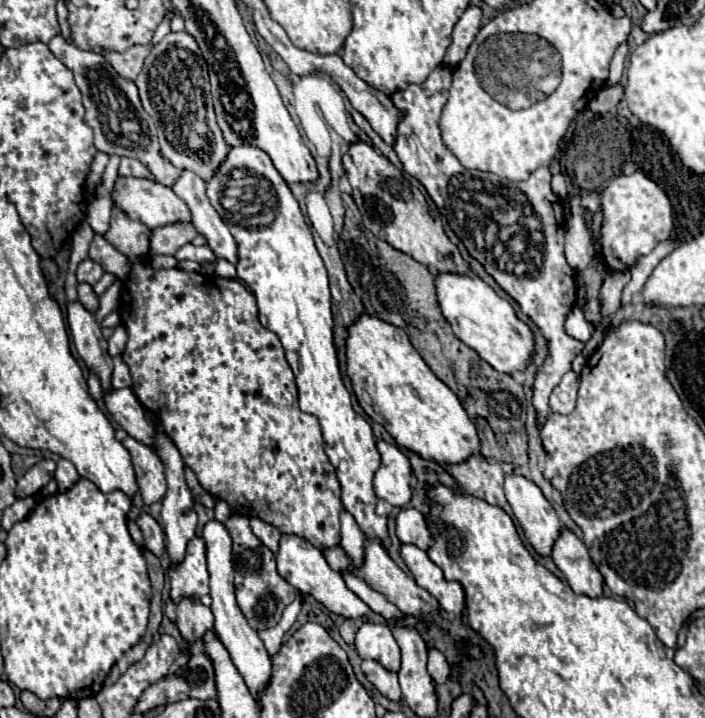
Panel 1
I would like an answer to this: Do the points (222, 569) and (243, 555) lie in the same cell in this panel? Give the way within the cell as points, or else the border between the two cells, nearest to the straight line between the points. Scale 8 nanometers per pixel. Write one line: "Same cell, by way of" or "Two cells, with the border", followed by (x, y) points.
Two cells, with the border (224, 523), (233, 542), (235, 597), (242, 614), (246, 617), (247, 623), (259, 633)

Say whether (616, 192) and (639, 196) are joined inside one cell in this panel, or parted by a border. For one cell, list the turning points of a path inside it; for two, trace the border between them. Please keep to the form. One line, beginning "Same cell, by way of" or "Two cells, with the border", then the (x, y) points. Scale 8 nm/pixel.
Same cell, by way of (635, 192)

